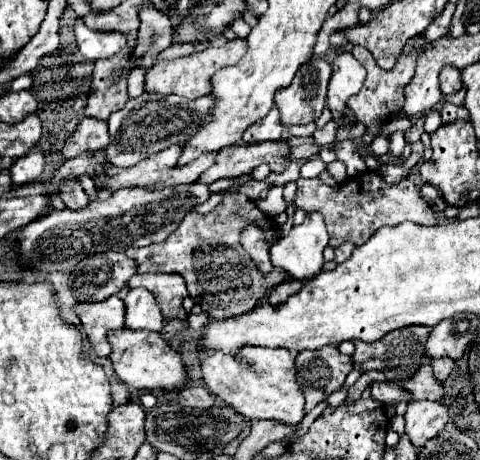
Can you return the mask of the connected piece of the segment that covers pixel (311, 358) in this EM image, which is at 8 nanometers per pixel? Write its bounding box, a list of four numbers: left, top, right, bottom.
[296,346,352,412]

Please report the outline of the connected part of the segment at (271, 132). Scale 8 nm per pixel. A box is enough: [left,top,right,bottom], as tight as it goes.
[244,108,284,144]

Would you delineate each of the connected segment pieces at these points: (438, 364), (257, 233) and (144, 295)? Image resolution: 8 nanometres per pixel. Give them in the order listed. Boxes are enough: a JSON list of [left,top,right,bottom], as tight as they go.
[[432,358,454,382],[242,224,272,272],[124,288,164,332]]

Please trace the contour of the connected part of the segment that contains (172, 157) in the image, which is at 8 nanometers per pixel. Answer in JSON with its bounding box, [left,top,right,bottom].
[92,146,214,192]

